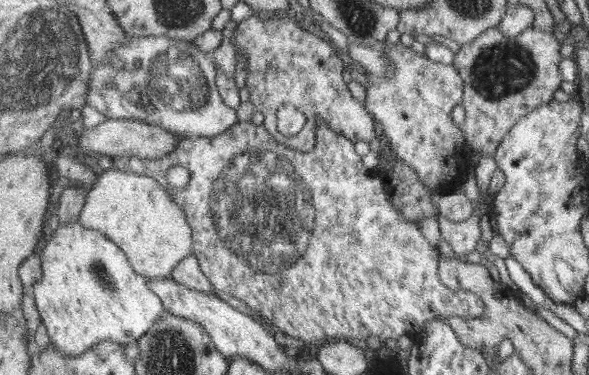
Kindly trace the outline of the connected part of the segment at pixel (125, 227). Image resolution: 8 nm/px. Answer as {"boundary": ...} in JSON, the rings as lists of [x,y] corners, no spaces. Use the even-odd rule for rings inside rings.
{"boundary":[[[115,167],[107,170],[98,179],[94,189],[88,192],[87,202],[80,214],[81,222],[87,228],[93,228],[105,233],[116,245],[128,255],[129,261],[137,273],[149,278],[169,278],[173,269],[187,256],[194,254],[192,225],[188,222],[185,211],[165,190],[156,178],[147,177],[130,170],[120,171]]]}

